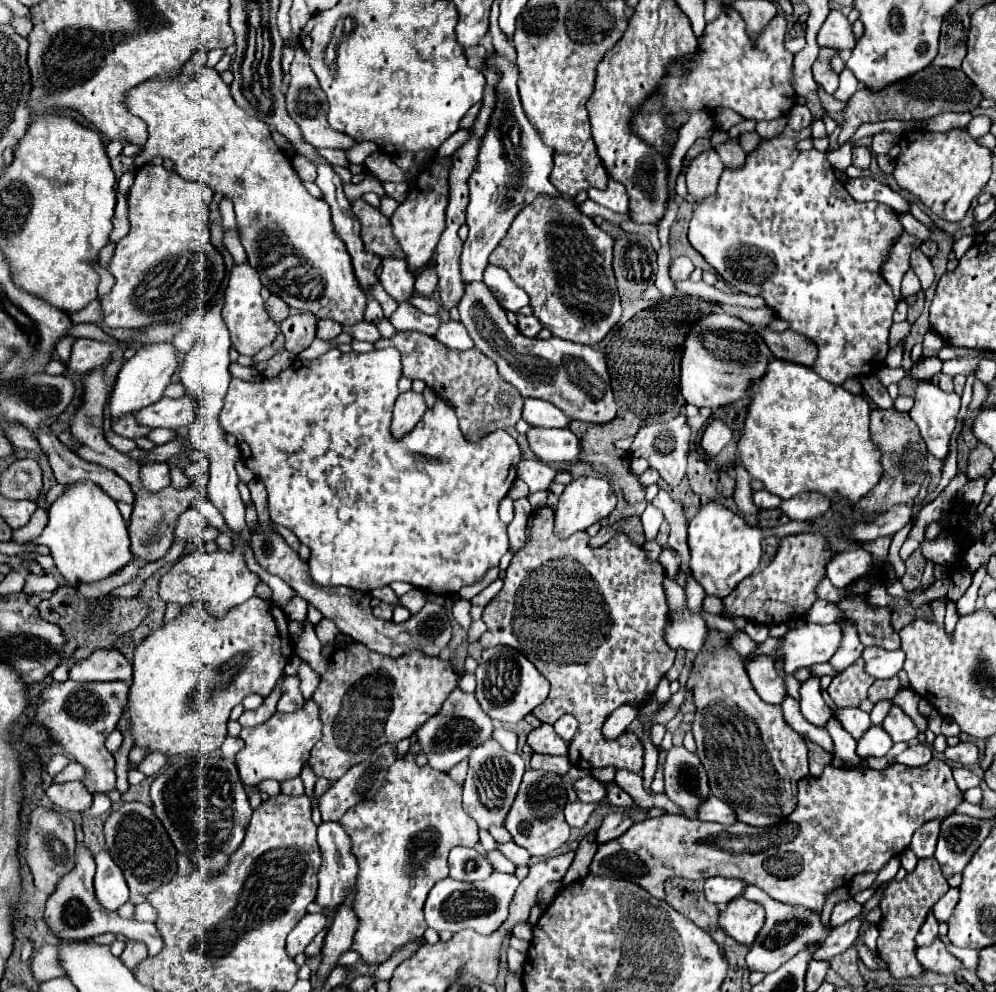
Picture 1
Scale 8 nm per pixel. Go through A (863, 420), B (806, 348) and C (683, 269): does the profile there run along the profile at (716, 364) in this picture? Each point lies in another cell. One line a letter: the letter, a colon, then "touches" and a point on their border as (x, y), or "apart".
A: touches (758, 377)
B: touches (764, 341)
C: apart

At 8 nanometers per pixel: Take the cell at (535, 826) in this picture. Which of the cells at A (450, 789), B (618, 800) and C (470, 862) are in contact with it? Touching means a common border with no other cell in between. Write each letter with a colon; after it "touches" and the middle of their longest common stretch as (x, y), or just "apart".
A: apart
B: apart
C: apart

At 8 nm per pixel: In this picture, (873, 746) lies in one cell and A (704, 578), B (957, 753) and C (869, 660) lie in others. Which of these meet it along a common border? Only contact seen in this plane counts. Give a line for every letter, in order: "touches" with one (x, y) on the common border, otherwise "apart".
A: apart
B: apart
C: apart

